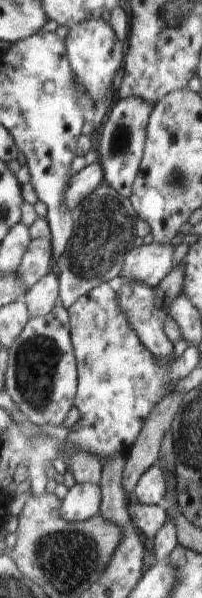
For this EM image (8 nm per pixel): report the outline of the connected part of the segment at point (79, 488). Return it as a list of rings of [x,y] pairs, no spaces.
[[[76,483],[62,499],[60,516],[67,522],[82,522],[100,513],[102,491],[97,484]]]

